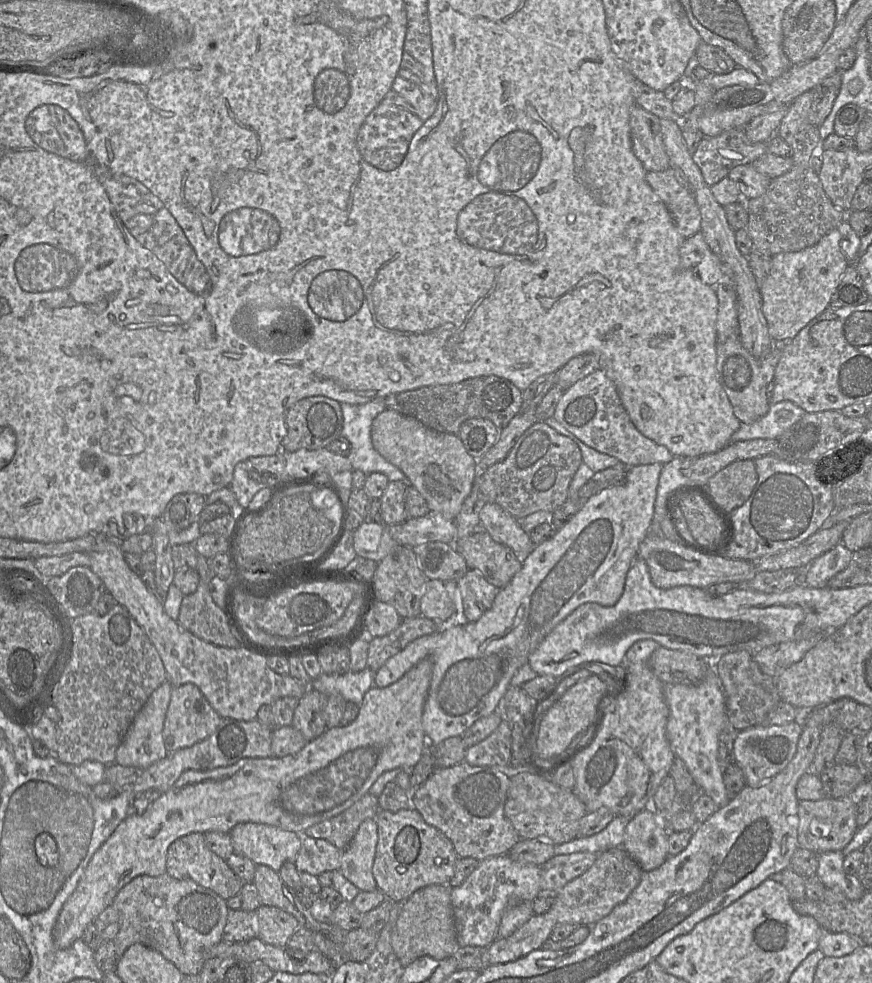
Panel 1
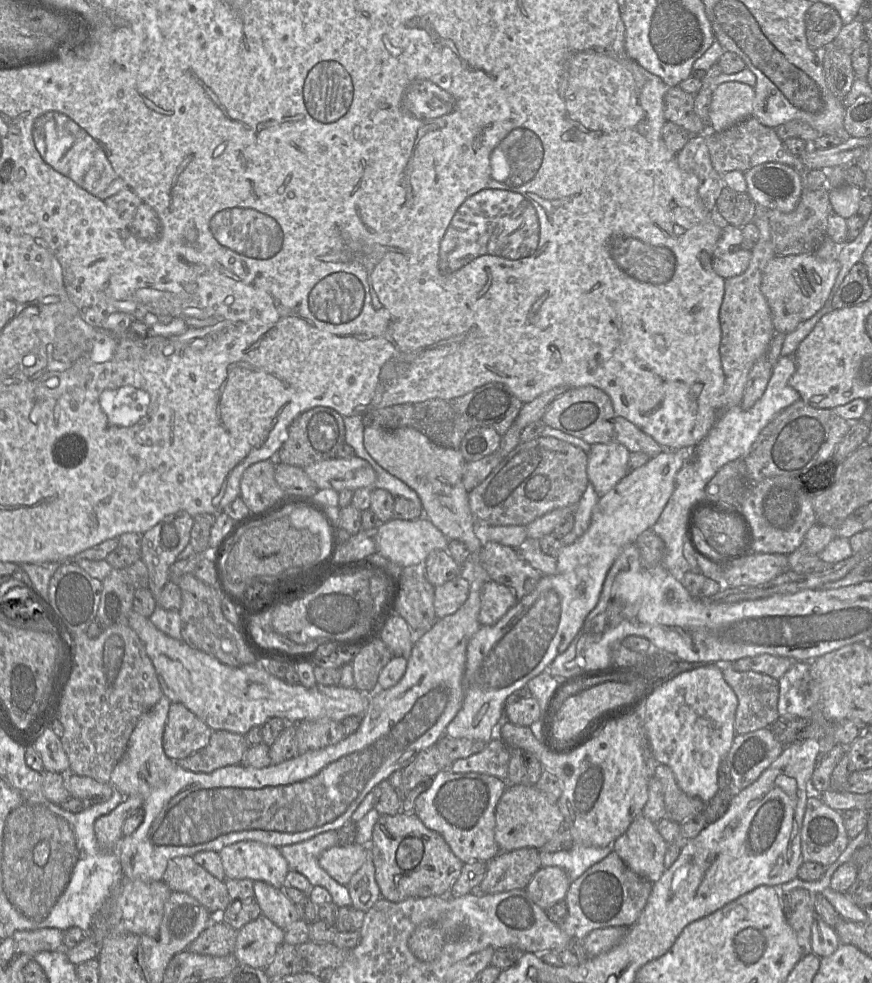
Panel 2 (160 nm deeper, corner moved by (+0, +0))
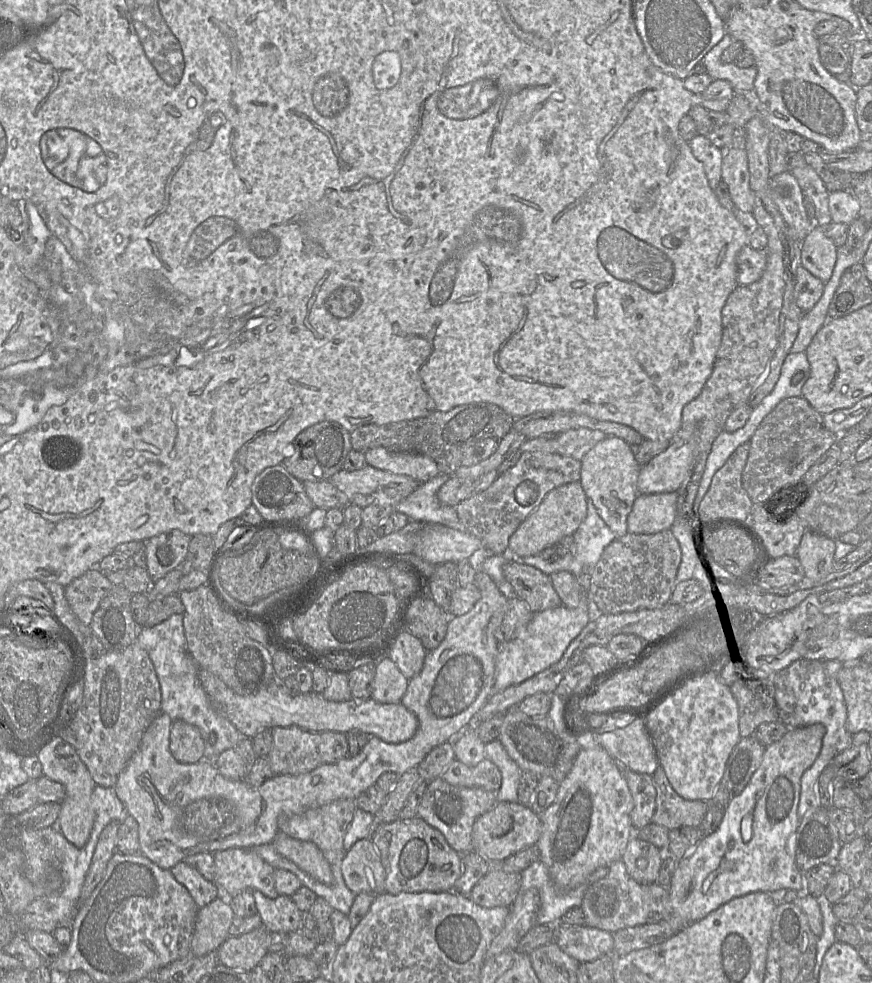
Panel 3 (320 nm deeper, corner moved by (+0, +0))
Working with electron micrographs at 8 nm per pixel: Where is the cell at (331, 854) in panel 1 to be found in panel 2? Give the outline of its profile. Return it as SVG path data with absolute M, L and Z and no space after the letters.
M339 844L321 853L320 867L341 885L347 886L352 876L370 857L369 846Z

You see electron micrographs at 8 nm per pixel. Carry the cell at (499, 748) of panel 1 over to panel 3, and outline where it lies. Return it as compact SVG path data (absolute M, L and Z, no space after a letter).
M486 758L474 767L455 759L440 777L453 786L481 788L488 791L498 791L502 780L498 767Z

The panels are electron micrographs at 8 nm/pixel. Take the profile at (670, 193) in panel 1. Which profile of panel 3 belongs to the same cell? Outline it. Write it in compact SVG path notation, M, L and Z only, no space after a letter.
M696 135L688 144L695 158L703 164L709 186L715 190L722 181L722 161L726 149L716 147L703 135Z

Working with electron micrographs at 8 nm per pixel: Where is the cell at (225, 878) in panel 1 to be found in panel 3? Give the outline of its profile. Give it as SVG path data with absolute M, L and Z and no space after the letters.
M183 861L177 863L170 871L175 879L187 888L199 909L222 896L216 884L207 880L197 869Z

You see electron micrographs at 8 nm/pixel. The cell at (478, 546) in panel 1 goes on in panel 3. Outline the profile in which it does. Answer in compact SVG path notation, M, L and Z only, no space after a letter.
M510 561L503 567L503 575L517 597L525 601L533 613L562 605L550 576L524 563Z

